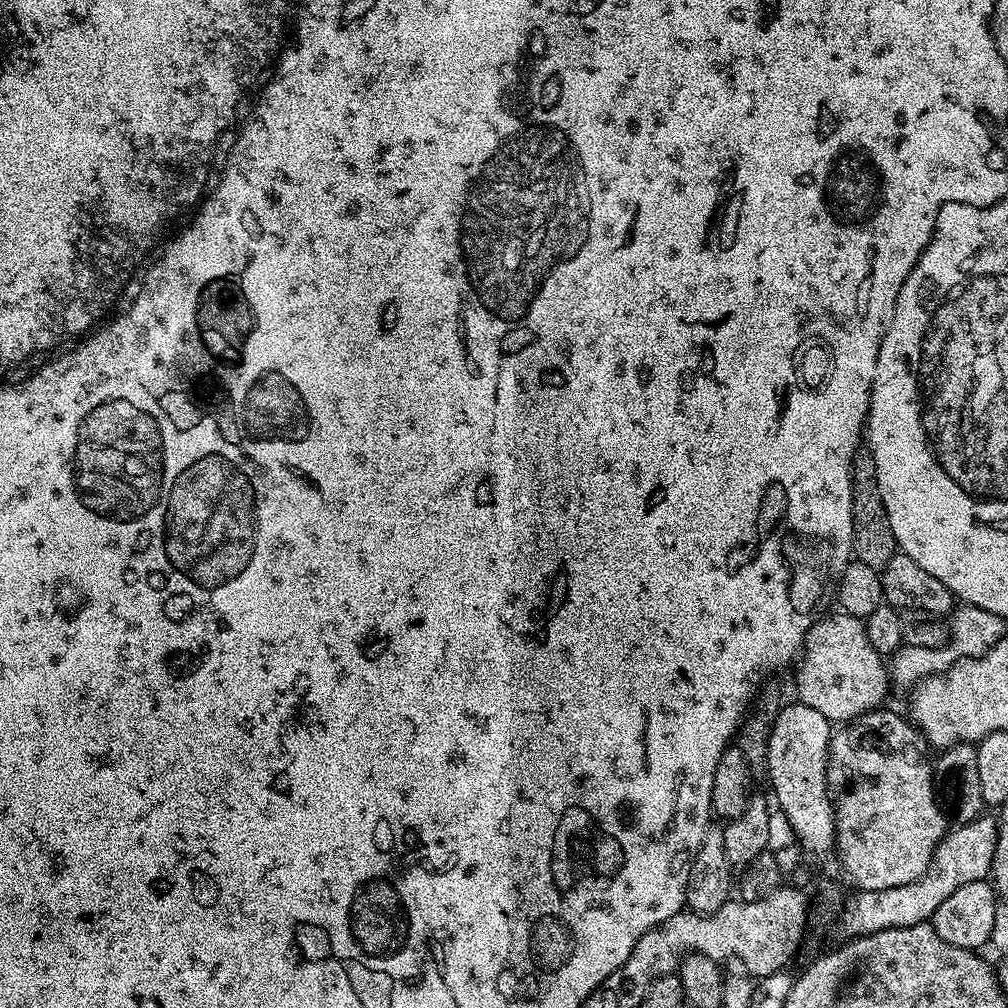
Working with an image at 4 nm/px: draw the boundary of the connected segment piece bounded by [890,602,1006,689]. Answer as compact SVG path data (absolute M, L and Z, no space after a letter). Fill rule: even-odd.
M957 603L950 613L950 646L943 648L911 648L901 646L890 658L890 676L902 687L911 689L919 685L927 676L934 676L938 672L945 672L951 664L961 658L980 656L994 647L999 640L1005 639L1005 617L990 614L990 610L982 610L973 604Z

